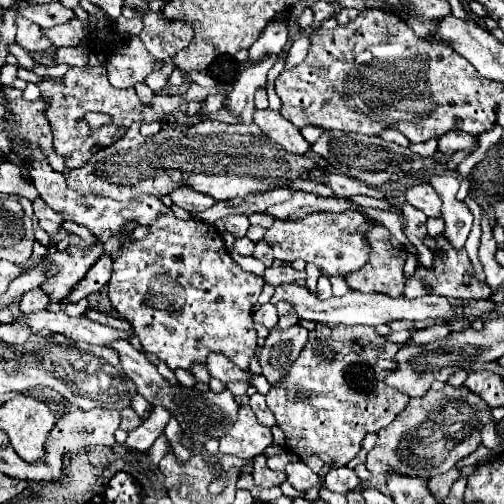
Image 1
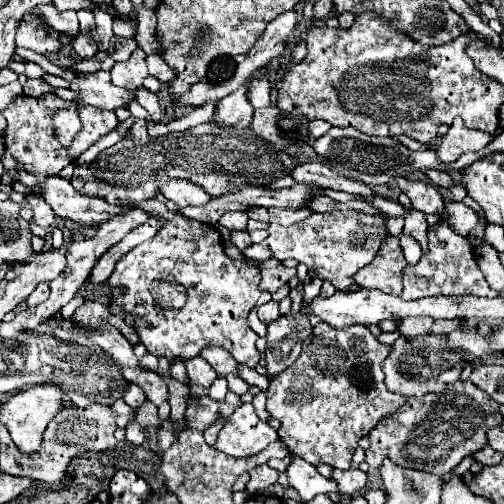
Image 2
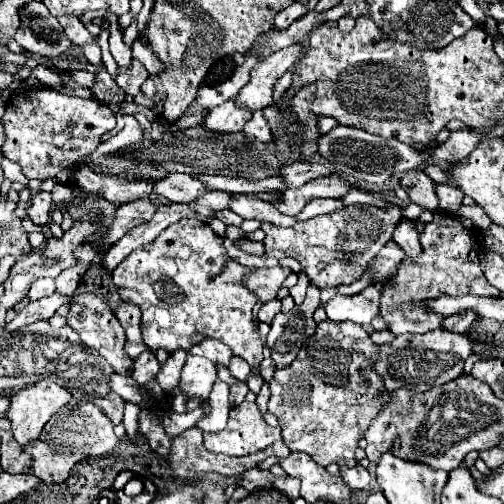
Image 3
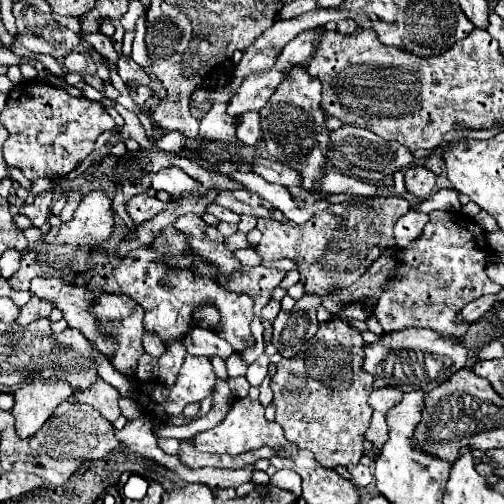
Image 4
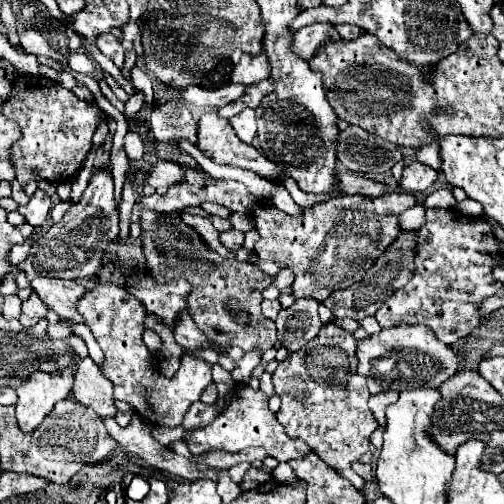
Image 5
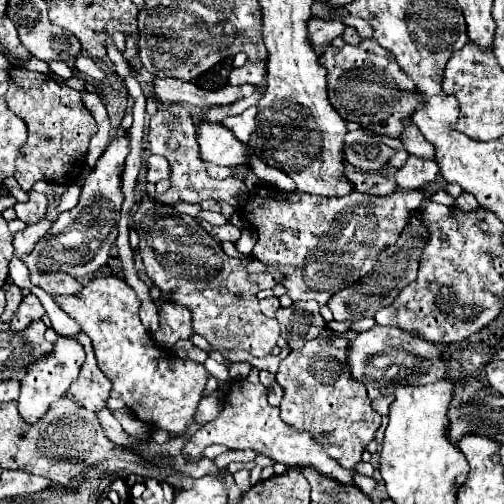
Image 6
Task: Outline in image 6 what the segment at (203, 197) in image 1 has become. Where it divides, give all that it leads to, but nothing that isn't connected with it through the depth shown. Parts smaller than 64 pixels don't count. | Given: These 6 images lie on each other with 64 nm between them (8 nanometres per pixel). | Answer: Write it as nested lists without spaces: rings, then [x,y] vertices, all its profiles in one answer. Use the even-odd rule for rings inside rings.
[[[148,156],[146,160],[148,168],[146,168],[146,180],[148,182],[158,182],[158,180],[164,180],[170,176],[170,164],[164,156]]]

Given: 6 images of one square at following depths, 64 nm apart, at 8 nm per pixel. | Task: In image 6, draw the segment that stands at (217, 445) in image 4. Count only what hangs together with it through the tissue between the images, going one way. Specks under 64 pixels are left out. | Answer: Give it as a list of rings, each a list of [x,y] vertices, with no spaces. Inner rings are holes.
[[[247,379],[233,380],[224,399],[224,410],[212,422],[200,426],[184,444],[184,452],[196,462],[202,452],[212,444],[224,444],[230,450],[254,450],[286,466],[312,466],[322,476],[340,484],[354,482],[354,470],[340,466],[326,454],[326,446],[318,442],[310,432],[298,432],[280,418],[280,408],[268,404],[268,390],[261,383],[254,385]]]

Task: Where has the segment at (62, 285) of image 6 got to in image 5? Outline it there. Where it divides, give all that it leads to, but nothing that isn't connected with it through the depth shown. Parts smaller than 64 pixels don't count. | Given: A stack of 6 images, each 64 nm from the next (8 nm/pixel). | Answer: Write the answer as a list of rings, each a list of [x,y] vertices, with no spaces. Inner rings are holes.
[[[36,276],[32,280],[34,292],[44,300],[44,304],[54,310],[60,318],[70,318],[74,322],[82,322],[80,314],[74,310],[76,300],[86,292],[86,288],[76,280],[62,280],[50,276]]]

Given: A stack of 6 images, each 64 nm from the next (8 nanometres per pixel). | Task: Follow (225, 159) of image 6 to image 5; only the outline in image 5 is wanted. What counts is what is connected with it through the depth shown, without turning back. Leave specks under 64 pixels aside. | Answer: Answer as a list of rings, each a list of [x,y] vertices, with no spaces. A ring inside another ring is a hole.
[[[216,110],[200,116],[196,146],[216,164],[246,168],[268,180],[278,180],[284,176],[284,172],[276,168],[276,164],[272,164],[260,150],[256,150],[252,144],[244,144],[234,134],[230,122],[216,116]]]

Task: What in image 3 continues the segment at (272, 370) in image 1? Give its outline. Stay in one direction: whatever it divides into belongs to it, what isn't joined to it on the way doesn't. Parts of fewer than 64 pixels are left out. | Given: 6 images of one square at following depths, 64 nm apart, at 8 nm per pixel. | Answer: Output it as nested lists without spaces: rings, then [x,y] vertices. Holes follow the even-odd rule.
[[[308,286],[306,300],[300,306],[294,306],[290,312],[280,312],[268,332],[268,346],[272,352],[272,358],[276,362],[276,368],[288,366],[304,340],[308,340],[316,332],[314,312],[320,306],[320,290],[316,286]]]

